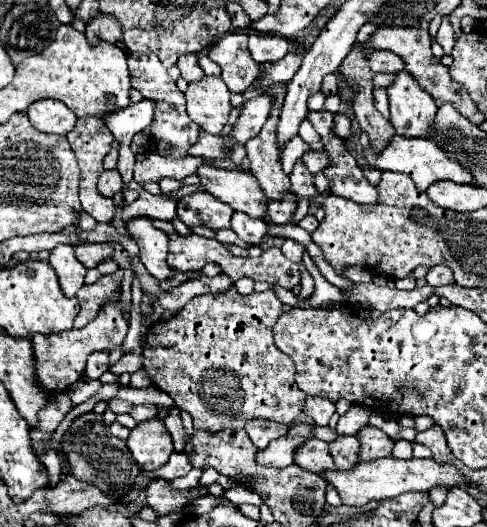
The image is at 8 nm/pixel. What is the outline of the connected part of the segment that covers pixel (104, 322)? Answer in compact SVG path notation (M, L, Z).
M108 302L100 316L96 316L96 320L92 320L88 326L76 330L66 330L60 334L36 334L32 336L32 348L34 348L34 364L36 364L36 382L40 384L40 388L44 392L50 394L60 394L64 392L68 386L72 386L74 382L84 378L84 366L86 366L86 358L96 352L96 350L106 350L110 352L112 348L116 348L124 336L128 332L128 322L122 316L120 310L120 302Z

